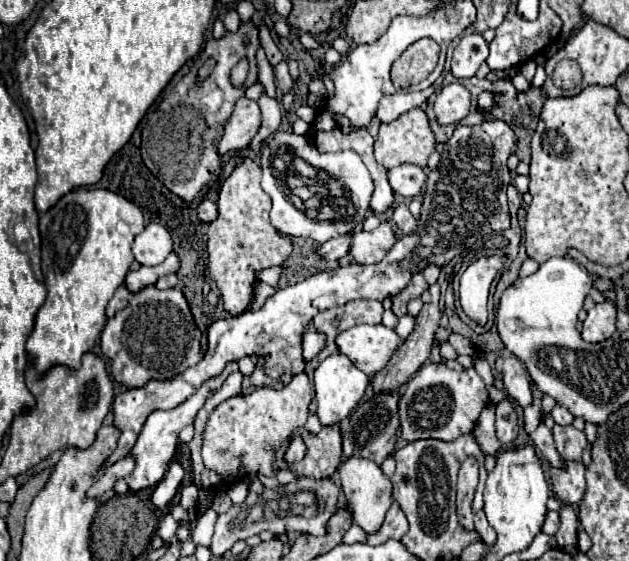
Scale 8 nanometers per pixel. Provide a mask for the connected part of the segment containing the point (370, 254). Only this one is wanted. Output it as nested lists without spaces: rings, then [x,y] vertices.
[[[382,222],[372,232],[360,230],[358,236],[354,236],[352,256],[358,264],[376,264],[386,256],[386,252],[392,248],[394,240],[396,240],[396,236],[386,222]]]

